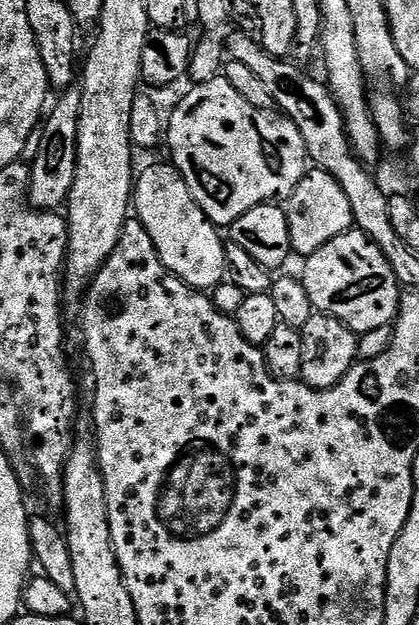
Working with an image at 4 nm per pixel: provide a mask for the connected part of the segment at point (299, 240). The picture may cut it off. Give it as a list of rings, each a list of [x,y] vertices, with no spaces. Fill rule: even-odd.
[[[320,169],[306,170],[299,185],[284,200],[285,216],[287,217],[287,229],[291,229],[292,254],[294,256],[307,257],[327,241],[335,241],[343,233],[354,230],[355,224],[351,213],[351,201],[347,201],[347,193],[343,193],[343,185],[331,177],[331,173]]]

